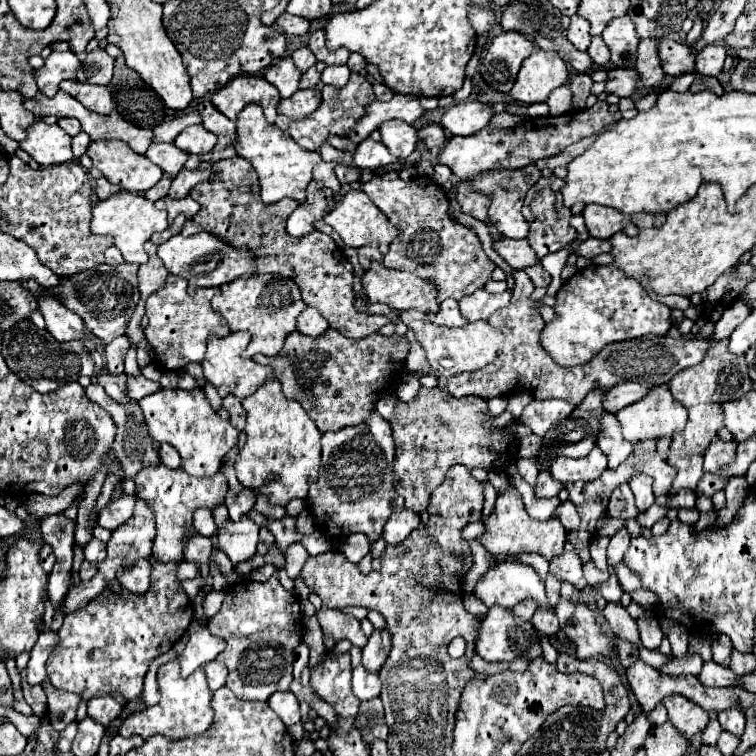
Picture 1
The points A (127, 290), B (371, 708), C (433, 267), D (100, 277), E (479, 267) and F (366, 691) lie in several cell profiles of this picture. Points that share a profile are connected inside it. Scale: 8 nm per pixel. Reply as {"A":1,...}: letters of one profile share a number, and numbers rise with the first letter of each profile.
{"A":1,"B":2,"C":3,"D":1,"E":3,"F":4}

